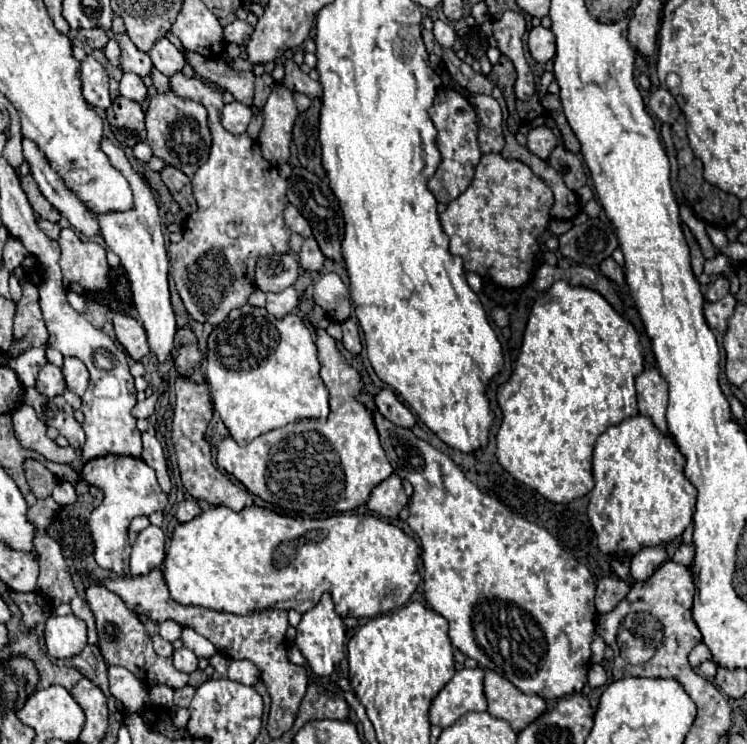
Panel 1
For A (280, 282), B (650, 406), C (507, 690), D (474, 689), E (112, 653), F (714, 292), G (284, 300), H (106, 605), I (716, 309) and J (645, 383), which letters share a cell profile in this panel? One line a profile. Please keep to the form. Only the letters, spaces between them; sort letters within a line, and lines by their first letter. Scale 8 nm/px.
A
B J
C
D
E H
F
G
I

